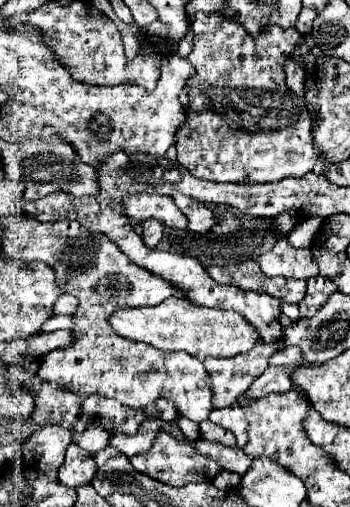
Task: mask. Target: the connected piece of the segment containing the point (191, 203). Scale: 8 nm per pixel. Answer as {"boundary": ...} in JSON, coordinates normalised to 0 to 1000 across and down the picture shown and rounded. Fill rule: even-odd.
{"boundary":[[[497,381],[491,393],[509,404],[509,412],[537,428],[537,436],[543,436],[537,452],[549,452],[560,460],[589,460],[617,444],[617,428],[589,404],[566,400],[566,396],[520,385],[520,381]]]}

